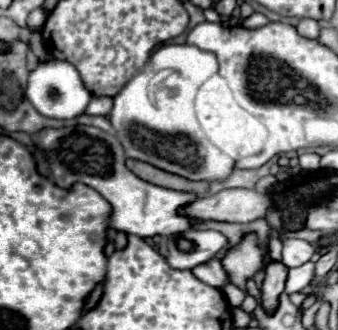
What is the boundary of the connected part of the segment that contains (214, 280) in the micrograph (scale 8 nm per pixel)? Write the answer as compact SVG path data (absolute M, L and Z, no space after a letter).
M214 258L214 260L206 262L206 264L200 264L200 266L194 268L192 272L194 272L194 276L198 276L202 282L206 282L206 284L210 284L210 286L216 286L216 288L222 288L222 286L226 286L226 284L230 282L230 280L228 280L228 274L226 274L226 270L224 270L224 266L222 266L222 262L220 262L218 258Z

